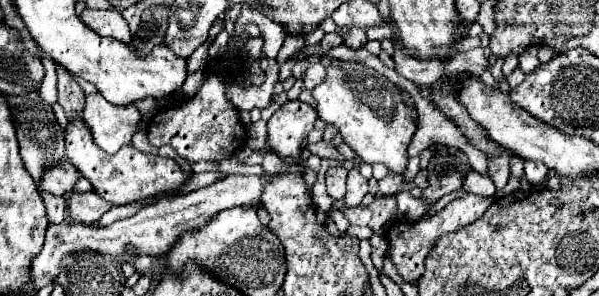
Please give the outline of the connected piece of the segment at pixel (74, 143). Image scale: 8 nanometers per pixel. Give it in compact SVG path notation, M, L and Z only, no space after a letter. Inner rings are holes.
M74 119L74 123L68 121L66 125L66 157L92 183L94 191L114 205L126 205L154 197L156 193L176 191L188 179L174 159L156 153L142 153L132 143L122 147L116 155L106 155L106 151L94 143L88 125L82 119Z

